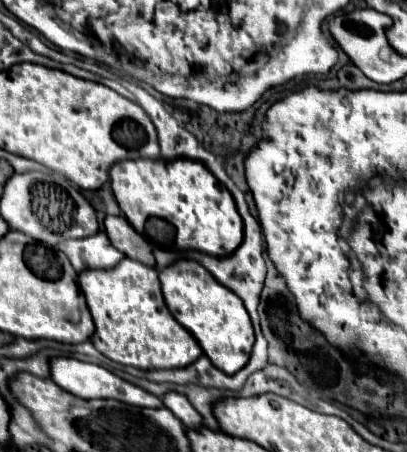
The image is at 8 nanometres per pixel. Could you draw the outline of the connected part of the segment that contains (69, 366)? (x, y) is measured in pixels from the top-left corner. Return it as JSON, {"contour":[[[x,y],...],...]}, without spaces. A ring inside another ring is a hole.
{"contour":[[[53,358],[51,360],[51,380],[59,388],[63,388],[65,392],[71,392],[71,394],[75,394],[79,398],[85,398],[85,400],[113,398],[113,400],[119,400],[119,402],[127,402],[131,406],[163,408],[163,400],[159,396],[153,396],[153,394],[145,392],[143,388],[139,388],[135,384],[129,384],[123,378],[115,376],[113,372],[109,372],[109,370],[97,366],[97,364],[91,364],[91,362],[81,362],[81,360],[75,360],[75,358]]]}

